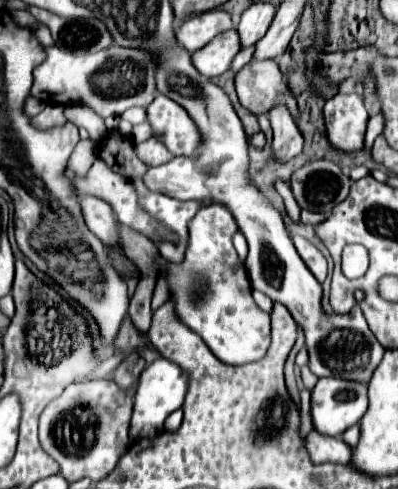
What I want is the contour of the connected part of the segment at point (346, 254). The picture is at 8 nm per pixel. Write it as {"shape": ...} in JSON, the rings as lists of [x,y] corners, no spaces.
{"shape":[[[346,245],[342,251],[342,273],[348,279],[358,279],[368,269],[368,253],[362,245]]]}

